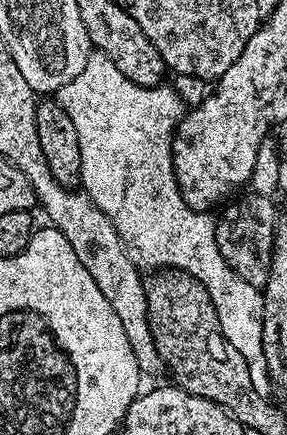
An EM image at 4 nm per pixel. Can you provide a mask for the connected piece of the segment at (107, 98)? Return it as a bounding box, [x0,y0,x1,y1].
[57,51,266,373]

